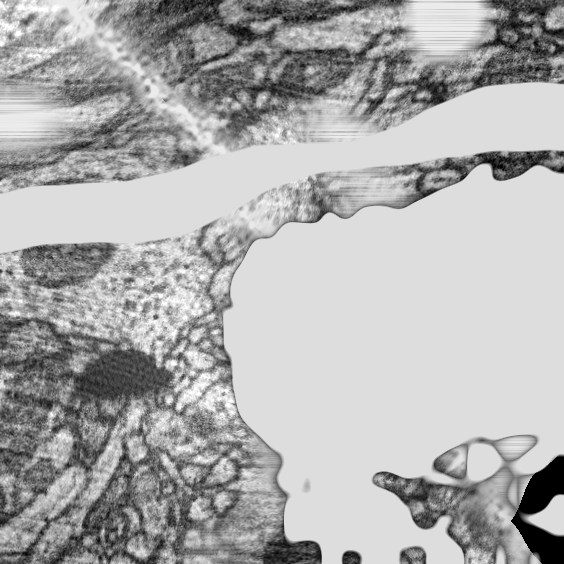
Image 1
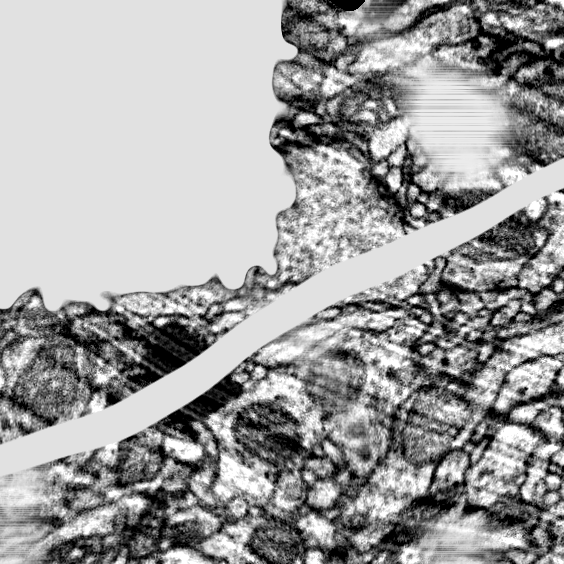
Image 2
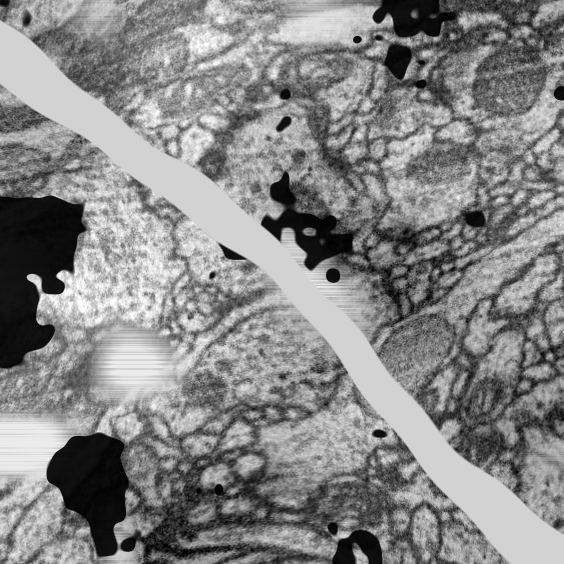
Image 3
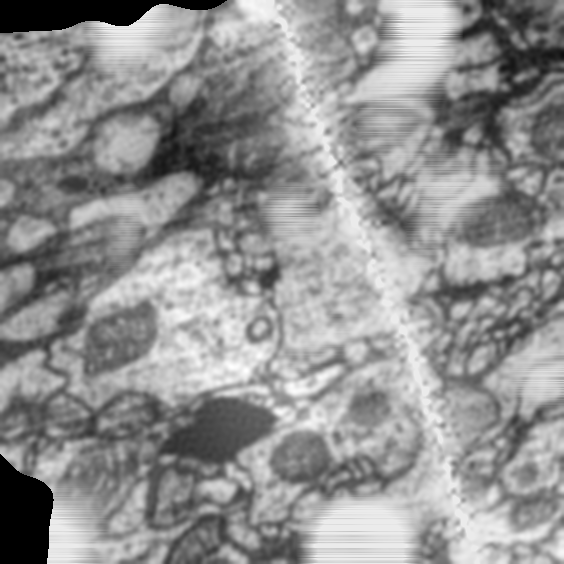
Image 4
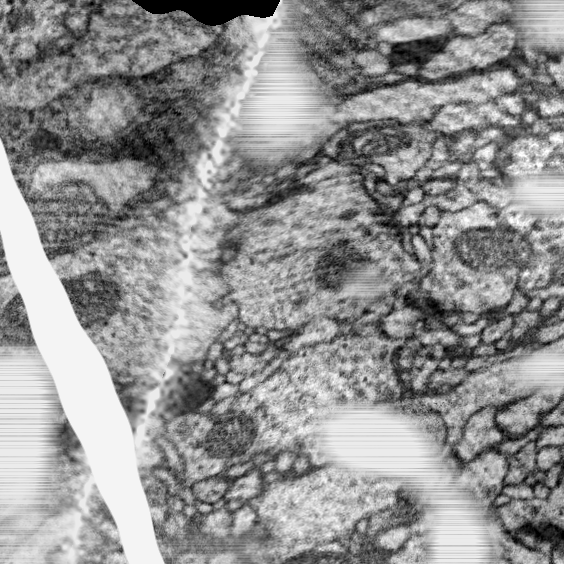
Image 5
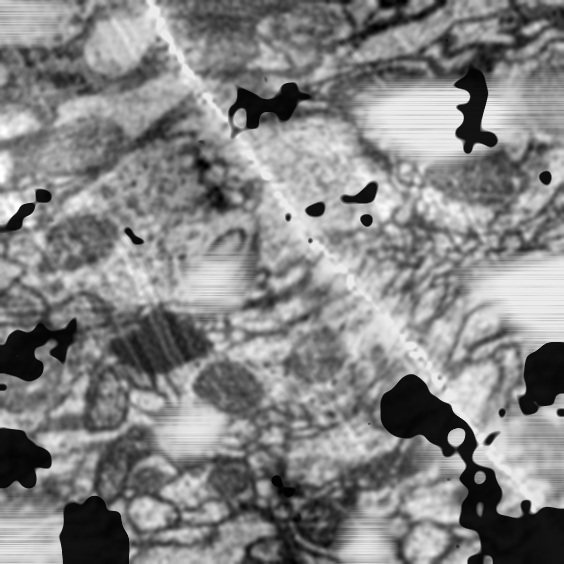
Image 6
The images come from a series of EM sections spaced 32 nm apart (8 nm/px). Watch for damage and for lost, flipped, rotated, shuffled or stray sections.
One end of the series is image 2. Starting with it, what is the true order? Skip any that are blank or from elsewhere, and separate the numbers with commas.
2, 6, 4, 5, 3, 1

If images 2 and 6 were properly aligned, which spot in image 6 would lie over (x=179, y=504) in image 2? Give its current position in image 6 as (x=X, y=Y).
(x=141, y=453)

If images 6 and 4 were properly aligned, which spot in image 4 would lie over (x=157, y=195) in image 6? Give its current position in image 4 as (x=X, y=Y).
(x=181, y=287)

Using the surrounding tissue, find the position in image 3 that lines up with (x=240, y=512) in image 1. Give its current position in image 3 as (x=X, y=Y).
(x=268, y=473)

